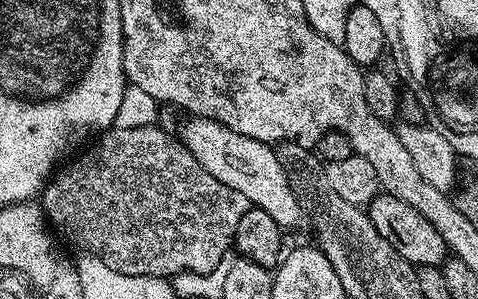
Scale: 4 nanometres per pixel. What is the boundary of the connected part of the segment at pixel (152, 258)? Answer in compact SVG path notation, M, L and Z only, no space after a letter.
M153 124L105 130L87 153L80 154L75 161L67 160L47 181L40 194L42 212L49 228L63 242L66 240L91 257L99 257L112 271L120 271L120 275L173 279L179 273L210 274L227 258L237 224L252 206L240 191L225 186L200 167L179 140L172 141L158 128Z

